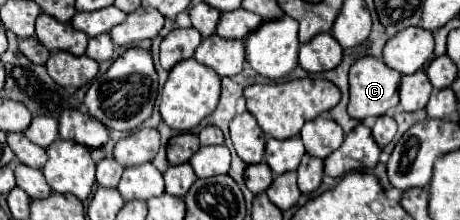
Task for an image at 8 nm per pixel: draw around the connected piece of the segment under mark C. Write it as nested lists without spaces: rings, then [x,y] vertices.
[[[363,57],[359,61],[355,61],[349,69],[349,105],[347,105],[347,113],[353,119],[363,121],[365,117],[381,117],[385,115],[391,107],[395,107],[399,103],[399,87],[401,75],[393,69],[389,69],[383,59],[373,59],[373,57]]]

